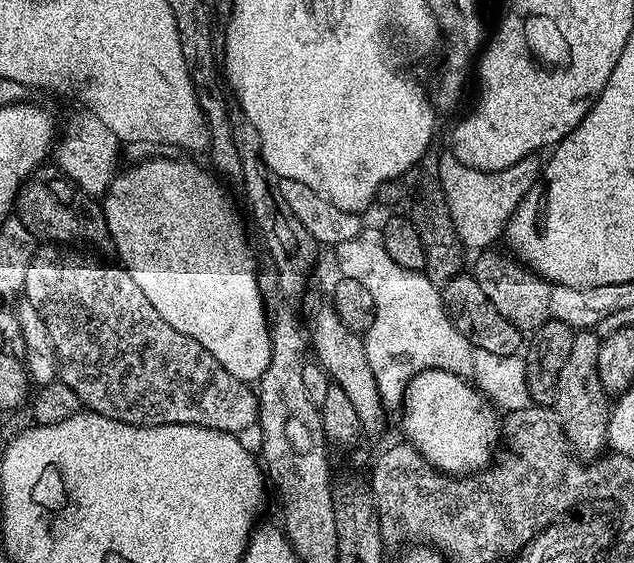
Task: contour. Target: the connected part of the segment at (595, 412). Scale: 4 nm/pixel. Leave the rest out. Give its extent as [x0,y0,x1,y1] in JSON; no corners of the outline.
[556,331,610,459]

